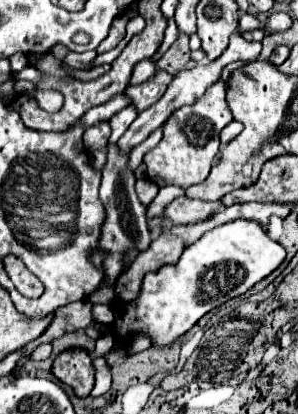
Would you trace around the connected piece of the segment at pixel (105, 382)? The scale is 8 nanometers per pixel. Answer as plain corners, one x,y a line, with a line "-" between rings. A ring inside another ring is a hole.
102,355
102,357
94,357
94,359
92,359
92,365
94,365
94,371
96,371
96,385
94,385
94,389
92,389
90,395
92,395
92,397
100,397
100,395
108,393
110,387
112,387
110,367
108,367
104,355

